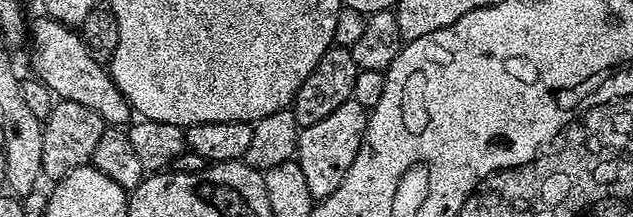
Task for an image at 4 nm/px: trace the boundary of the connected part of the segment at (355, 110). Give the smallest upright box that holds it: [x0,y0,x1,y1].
[295,98,368,200]

